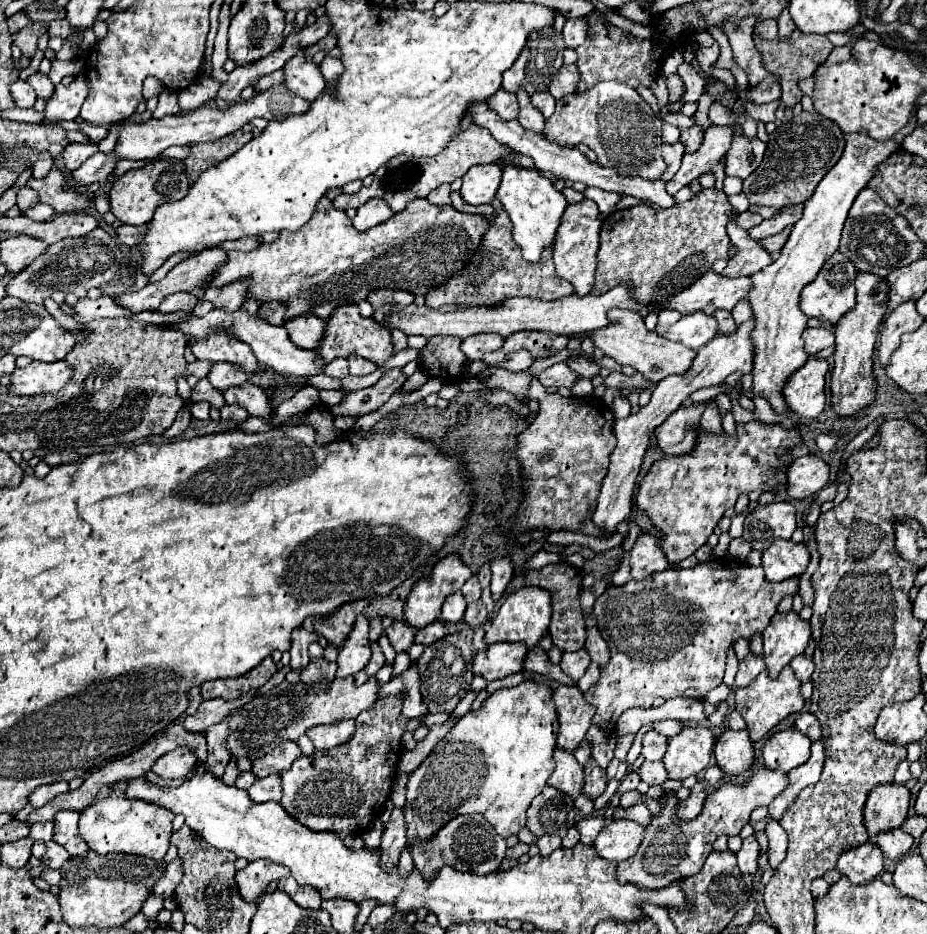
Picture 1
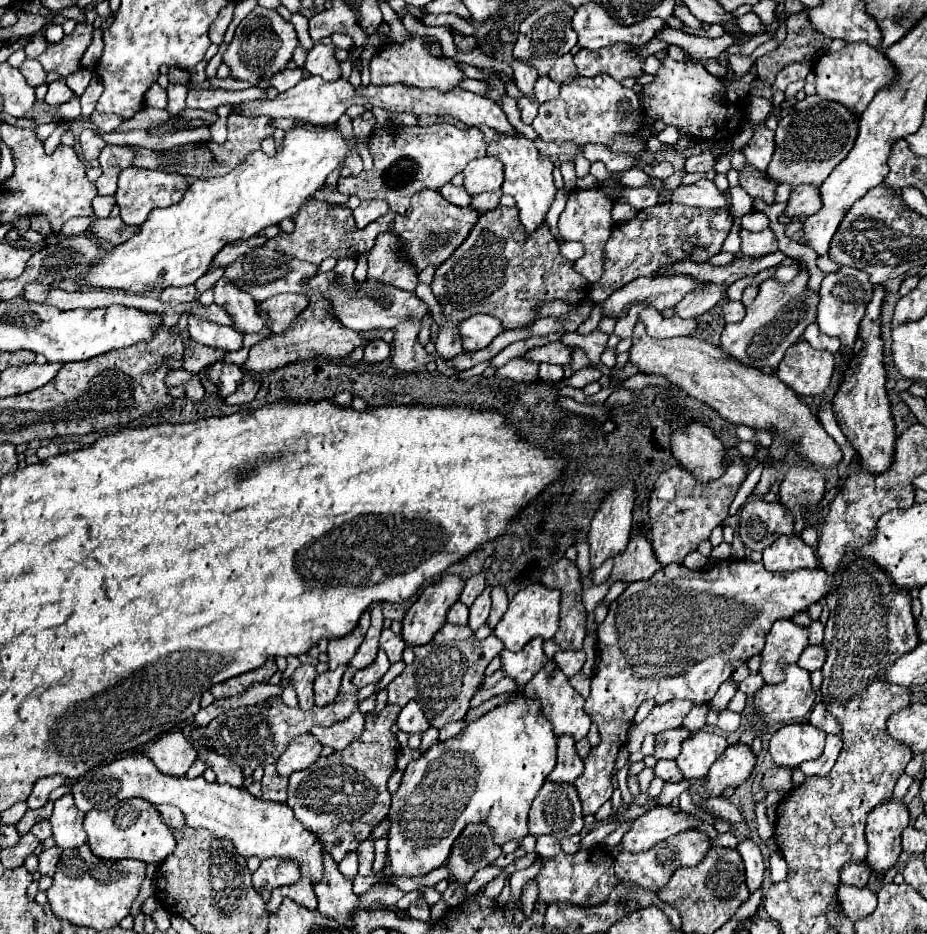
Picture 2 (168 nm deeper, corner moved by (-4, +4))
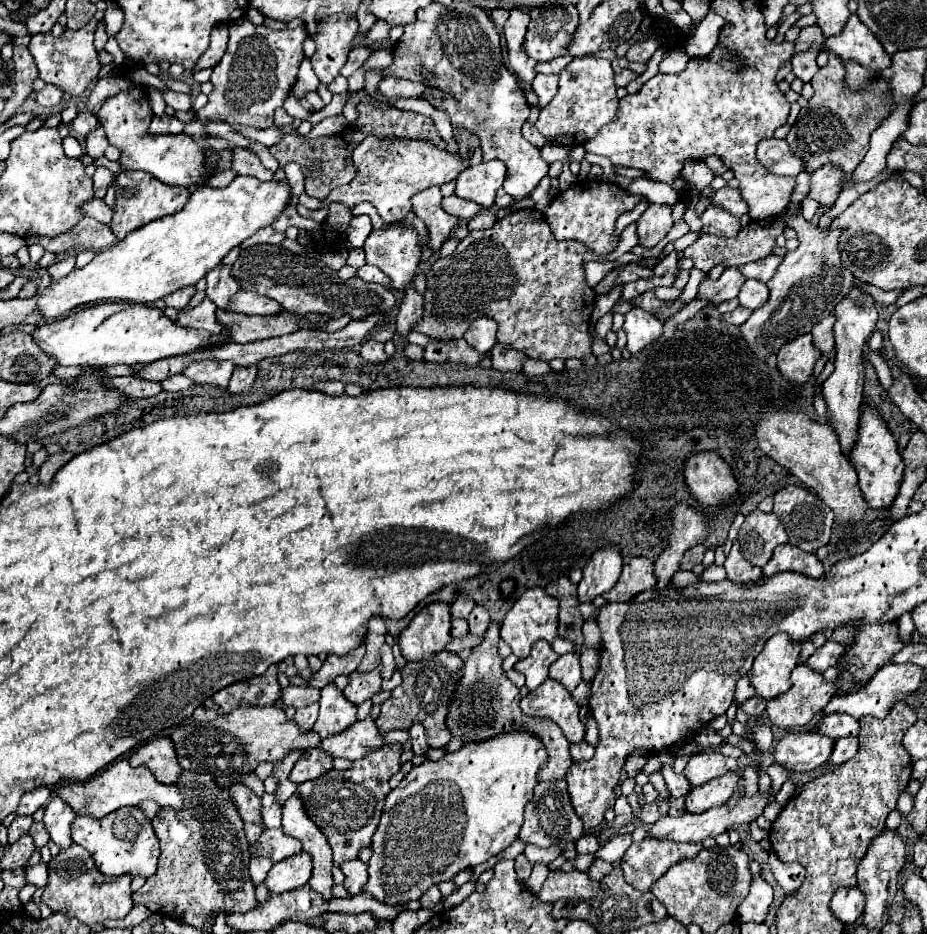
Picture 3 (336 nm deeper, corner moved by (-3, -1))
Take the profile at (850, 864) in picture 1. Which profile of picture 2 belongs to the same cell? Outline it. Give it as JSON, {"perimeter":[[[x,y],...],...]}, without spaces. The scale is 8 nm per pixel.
{"perimeter":[[[865,860],[861,862],[847,862],[843,868],[841,868],[841,880],[845,884],[851,884],[851,886],[857,886],[857,888],[865,888],[867,882],[869,882],[869,876],[871,876],[871,868],[869,864],[865,864]]]}

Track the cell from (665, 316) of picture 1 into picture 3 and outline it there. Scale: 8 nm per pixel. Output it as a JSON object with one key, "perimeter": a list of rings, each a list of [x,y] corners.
{"perimeter":[[[728,267],[728,269],[724,269],[724,273],[720,275],[718,281],[712,281],[710,277],[702,279],[698,299],[708,299],[708,301],[712,301],[712,305],[734,299],[734,297],[738,297],[744,281],[746,281],[746,277],[740,273],[738,267]]]}

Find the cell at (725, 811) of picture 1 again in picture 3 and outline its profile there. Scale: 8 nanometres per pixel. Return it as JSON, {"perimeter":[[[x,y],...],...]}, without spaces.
{"perimeter":[[[646,837],[640,843],[632,843],[622,857],[622,869],[626,883],[640,889],[650,891],[652,883],[660,879],[668,867],[682,859],[692,859],[702,849],[700,843],[678,843],[670,839],[654,839]]]}

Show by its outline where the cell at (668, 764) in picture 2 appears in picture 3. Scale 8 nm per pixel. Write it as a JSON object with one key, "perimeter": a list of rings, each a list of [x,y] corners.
{"perimeter":[[[664,765],[660,773],[664,775],[664,781],[666,781],[672,797],[684,797],[690,791],[690,781],[682,773],[674,773],[674,769],[670,765]]]}

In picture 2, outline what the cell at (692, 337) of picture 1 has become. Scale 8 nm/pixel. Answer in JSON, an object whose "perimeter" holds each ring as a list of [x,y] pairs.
{"perimeter":[[[645,308],[639,314],[639,320],[645,324],[647,334],[653,338],[675,338],[675,336],[691,336],[697,330],[697,320],[681,320],[677,316],[663,318],[659,312],[653,312],[653,308]]]}

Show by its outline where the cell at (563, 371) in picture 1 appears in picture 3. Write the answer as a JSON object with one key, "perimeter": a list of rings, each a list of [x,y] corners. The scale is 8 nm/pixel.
{"perimeter":[[[530,359],[524,361],[524,369],[522,369],[526,375],[542,375],[542,373],[548,373],[550,371],[550,365],[544,363],[544,361],[536,361],[536,359]]]}

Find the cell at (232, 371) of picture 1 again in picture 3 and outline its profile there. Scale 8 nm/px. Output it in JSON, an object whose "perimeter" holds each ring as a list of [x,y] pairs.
{"perimeter":[[[364,265],[358,269],[357,275],[368,283],[378,283],[385,288],[390,288],[390,279],[377,267]]]}

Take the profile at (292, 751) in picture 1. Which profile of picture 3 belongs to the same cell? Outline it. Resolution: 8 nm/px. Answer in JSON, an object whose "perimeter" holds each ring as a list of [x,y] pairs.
{"perimeter":[[[318,747],[306,749],[302,753],[300,761],[294,765],[294,769],[290,773],[290,781],[294,781],[296,785],[300,785],[304,781],[312,781],[312,779],[322,777],[330,769],[332,769],[332,757],[328,757],[328,753],[324,753]]]}

